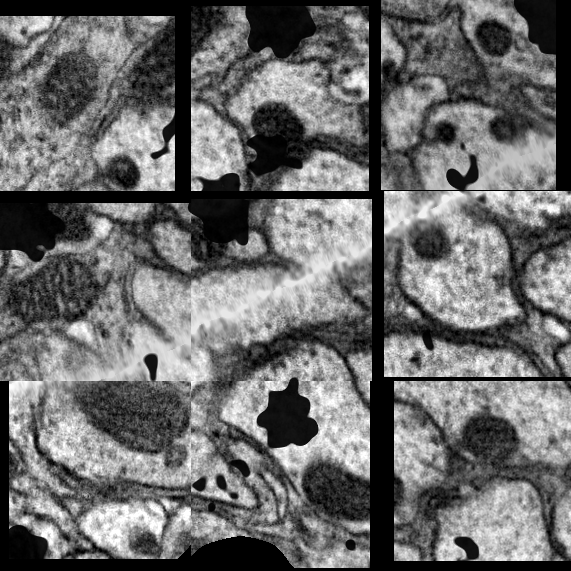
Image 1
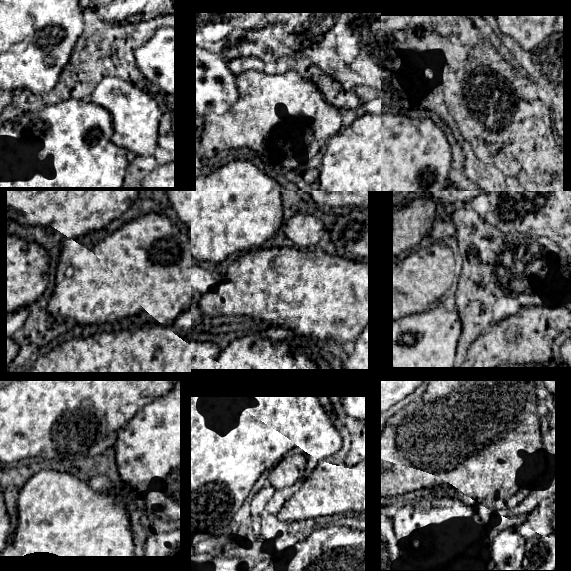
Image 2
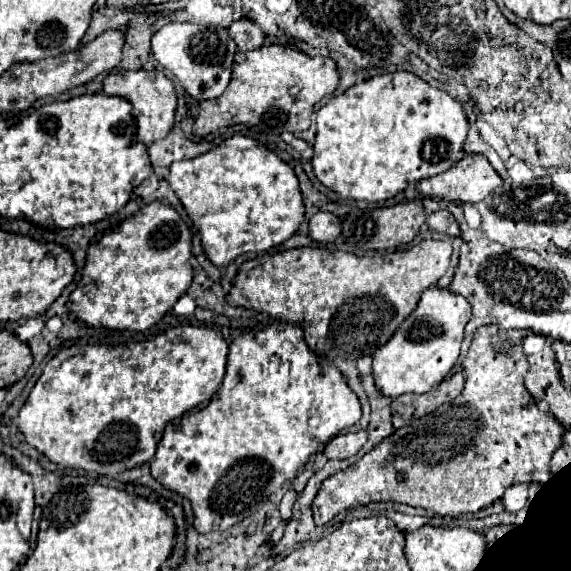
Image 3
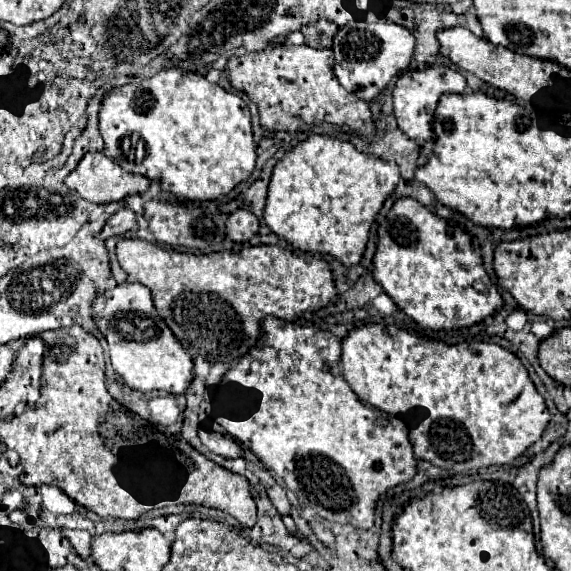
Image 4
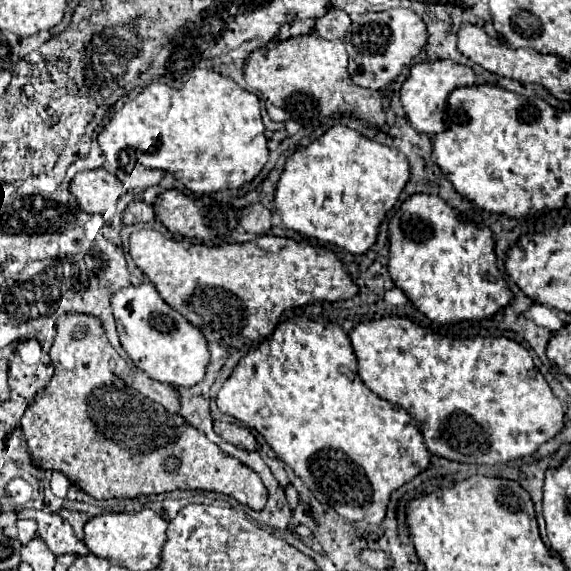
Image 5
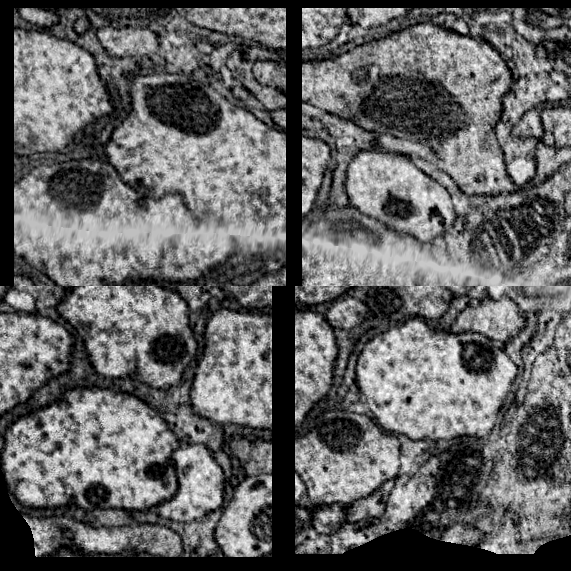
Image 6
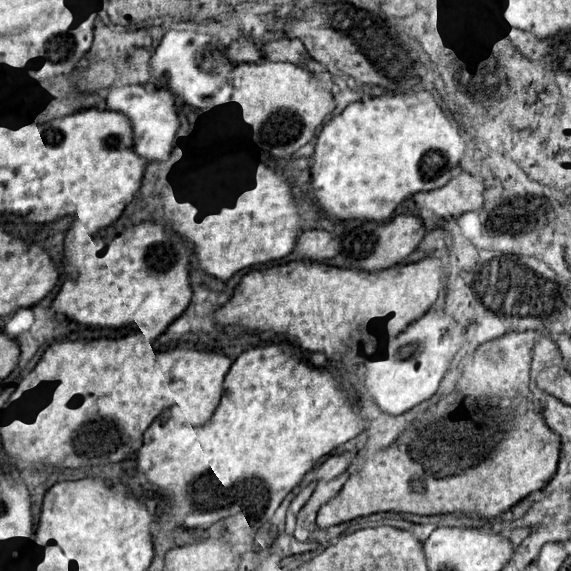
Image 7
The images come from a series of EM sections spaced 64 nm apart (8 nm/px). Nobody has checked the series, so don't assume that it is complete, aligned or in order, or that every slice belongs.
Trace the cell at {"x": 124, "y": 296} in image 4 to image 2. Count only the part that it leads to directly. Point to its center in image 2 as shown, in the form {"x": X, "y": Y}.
{"x": 417, "y": 351}

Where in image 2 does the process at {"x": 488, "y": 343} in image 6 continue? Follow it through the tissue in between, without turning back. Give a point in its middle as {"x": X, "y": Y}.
{"x": 375, "y": 171}

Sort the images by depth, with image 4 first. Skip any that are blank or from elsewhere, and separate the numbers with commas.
4, 3, 5, 6, 7, 1, 2

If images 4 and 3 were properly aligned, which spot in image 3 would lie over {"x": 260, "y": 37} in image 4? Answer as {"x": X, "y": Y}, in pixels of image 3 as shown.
{"x": 310, "y": 37}

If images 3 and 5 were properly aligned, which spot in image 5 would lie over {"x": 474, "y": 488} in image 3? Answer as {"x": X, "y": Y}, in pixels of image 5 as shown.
{"x": 102, "y": 477}

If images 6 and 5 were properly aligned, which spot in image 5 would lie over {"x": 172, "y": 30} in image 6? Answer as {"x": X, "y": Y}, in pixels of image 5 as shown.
{"x": 332, "y": 560}

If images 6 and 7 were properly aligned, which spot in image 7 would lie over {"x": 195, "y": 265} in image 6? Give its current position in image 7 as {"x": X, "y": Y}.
{"x": 193, "y": 356}

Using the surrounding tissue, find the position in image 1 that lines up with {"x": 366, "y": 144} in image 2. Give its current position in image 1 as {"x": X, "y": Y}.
{"x": 201, "y": 132}

